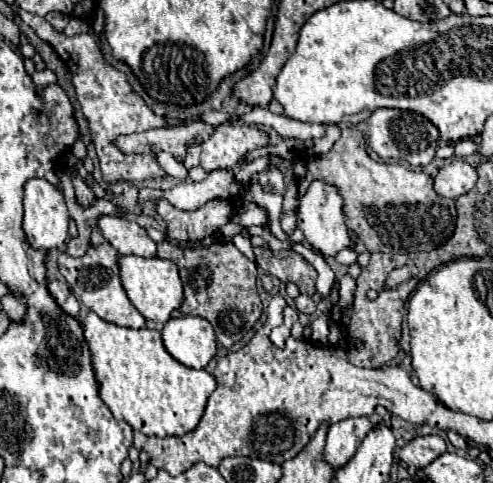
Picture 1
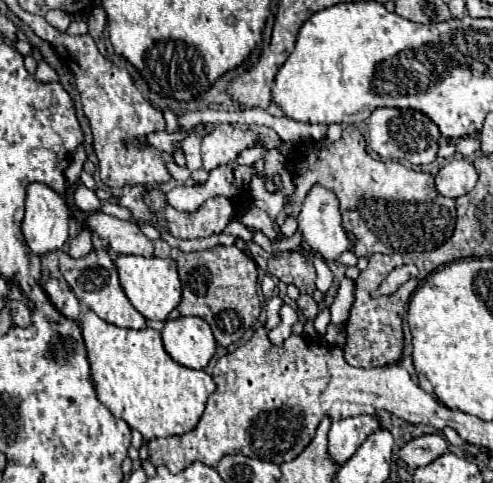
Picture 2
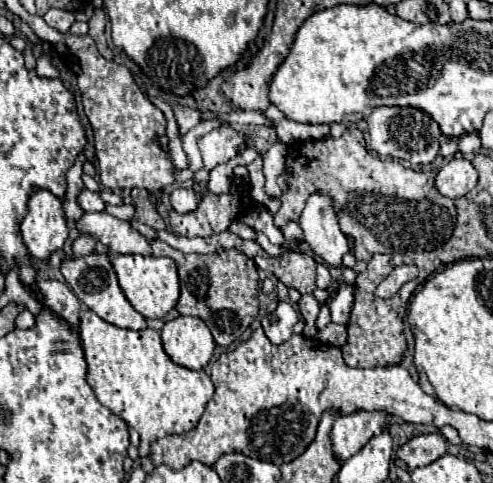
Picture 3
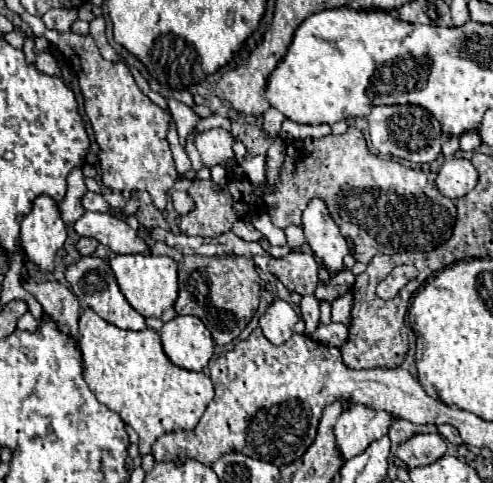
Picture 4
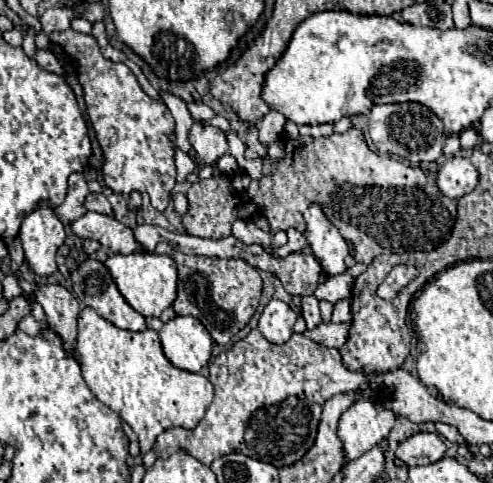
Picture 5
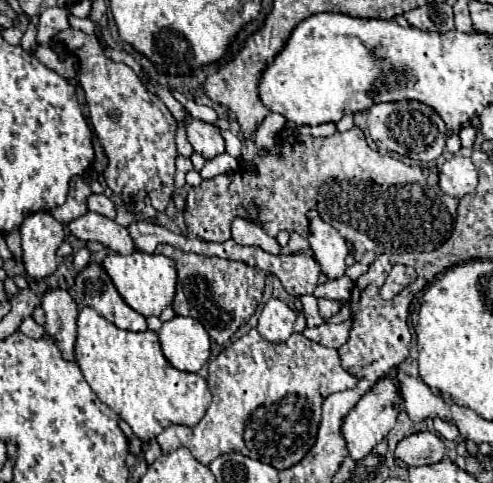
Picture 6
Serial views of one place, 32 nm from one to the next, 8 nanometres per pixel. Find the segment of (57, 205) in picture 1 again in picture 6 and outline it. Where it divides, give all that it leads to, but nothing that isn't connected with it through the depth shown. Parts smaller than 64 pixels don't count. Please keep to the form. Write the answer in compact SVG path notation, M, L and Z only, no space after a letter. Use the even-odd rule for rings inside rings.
M48 212L30 214L22 226L22 262L28 280L42 280L56 270L56 250L64 240L64 226Z

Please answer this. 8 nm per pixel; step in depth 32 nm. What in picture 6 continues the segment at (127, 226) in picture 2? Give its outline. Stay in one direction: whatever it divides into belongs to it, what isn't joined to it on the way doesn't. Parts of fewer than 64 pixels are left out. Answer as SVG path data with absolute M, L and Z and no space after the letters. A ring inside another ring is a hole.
M86 212L84 216L72 220L68 224L70 232L82 240L82 242L100 242L106 248L120 252L120 254L132 254L134 242L124 226L118 226L114 220L100 216L96 212Z

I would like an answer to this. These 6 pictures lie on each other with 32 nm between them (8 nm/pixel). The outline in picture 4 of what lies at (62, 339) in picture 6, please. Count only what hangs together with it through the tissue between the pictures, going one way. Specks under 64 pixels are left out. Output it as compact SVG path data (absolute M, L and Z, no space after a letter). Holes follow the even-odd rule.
M22 280L22 286L42 304L46 316L52 316L52 320L60 324L60 332L76 338L80 304L66 286L62 286L60 282L38 284L38 282L26 282L26 280Z

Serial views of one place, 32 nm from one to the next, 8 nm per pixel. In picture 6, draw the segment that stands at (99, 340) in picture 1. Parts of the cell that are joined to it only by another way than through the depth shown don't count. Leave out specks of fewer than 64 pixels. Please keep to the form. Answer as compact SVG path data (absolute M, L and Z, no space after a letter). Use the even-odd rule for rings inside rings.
M82 308L78 314L76 364L96 396L126 420L144 444L170 424L198 424L212 400L204 378L180 372L164 358L156 332L120 330L92 308Z

